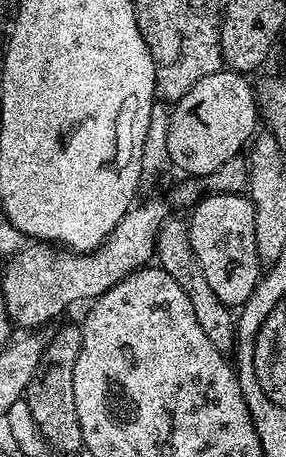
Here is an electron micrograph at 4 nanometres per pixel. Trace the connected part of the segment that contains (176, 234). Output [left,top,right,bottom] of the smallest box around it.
[155,218,237,353]

